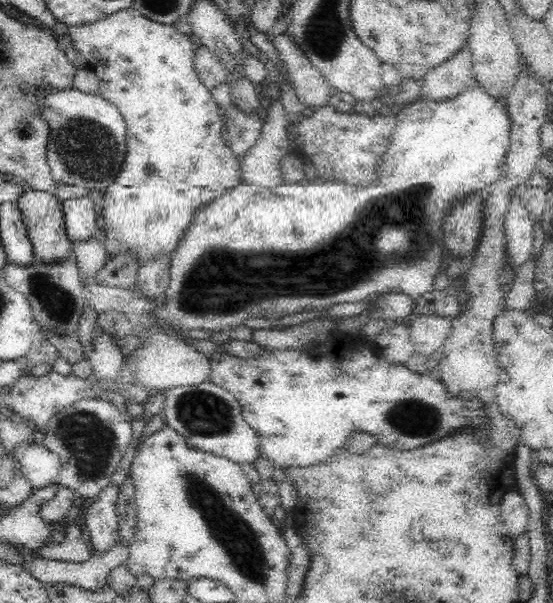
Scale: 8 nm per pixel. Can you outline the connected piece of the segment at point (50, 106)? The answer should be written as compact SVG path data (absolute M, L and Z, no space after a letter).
M66 88L58 89L35 89L30 93L23 91L23 94L37 94L38 109L40 109L40 119L46 121L48 125L48 138L46 138L47 166L56 184L77 186L88 190L104 191L114 181L118 173L123 168L123 161L126 155L126 123L116 109L114 104L108 104L99 95L92 95Z

